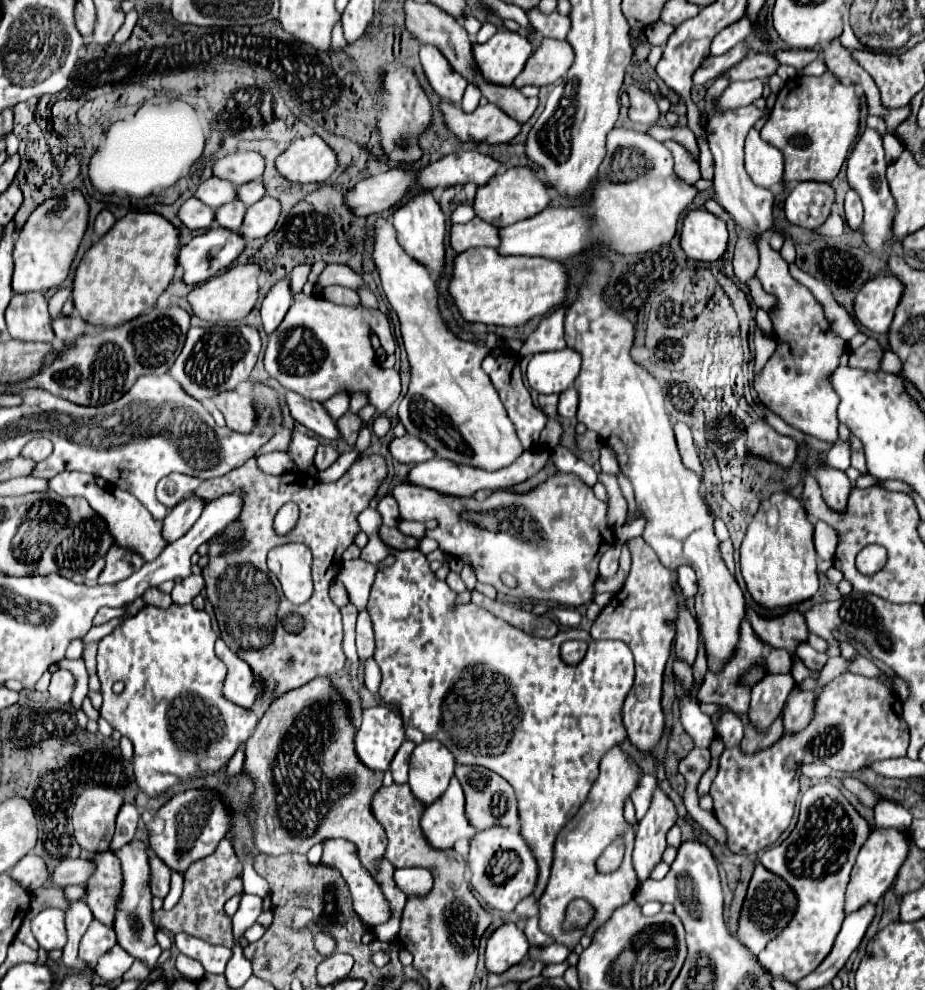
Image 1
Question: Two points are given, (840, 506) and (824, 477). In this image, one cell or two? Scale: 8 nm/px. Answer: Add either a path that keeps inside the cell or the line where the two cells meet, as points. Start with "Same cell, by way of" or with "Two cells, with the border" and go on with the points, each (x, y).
Same cell, by way of (836, 506)

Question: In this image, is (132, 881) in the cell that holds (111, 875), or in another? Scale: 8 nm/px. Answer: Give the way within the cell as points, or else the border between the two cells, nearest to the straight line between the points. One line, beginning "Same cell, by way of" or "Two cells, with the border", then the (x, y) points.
Two cells, with the border (112, 927), (116, 901), (122, 890), (121, 862), (113, 854), (113, 851)

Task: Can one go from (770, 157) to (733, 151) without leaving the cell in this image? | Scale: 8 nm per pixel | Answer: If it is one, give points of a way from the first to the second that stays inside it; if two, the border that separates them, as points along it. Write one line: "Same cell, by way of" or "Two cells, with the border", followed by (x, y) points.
Two cells, with the border (754, 127), (749, 130), (744, 141), (744, 167), (750, 179), (757, 186), (773, 189)

